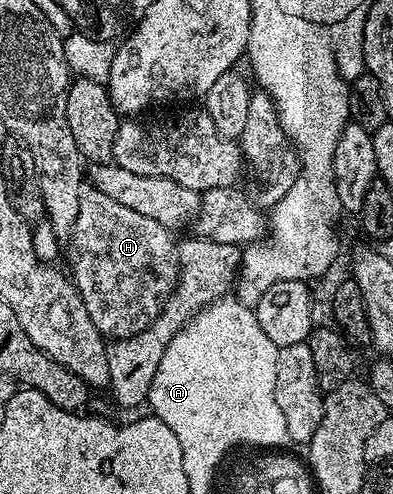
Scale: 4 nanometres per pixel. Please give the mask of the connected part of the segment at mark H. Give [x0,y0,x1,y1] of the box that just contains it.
[70,186,180,340]

